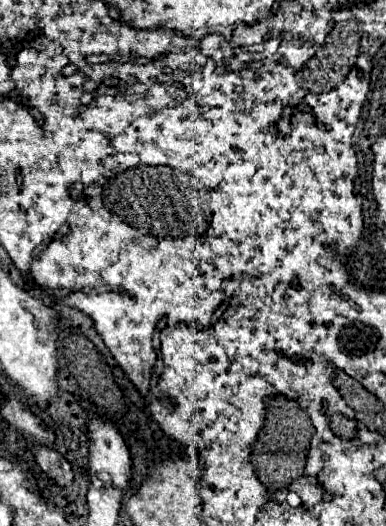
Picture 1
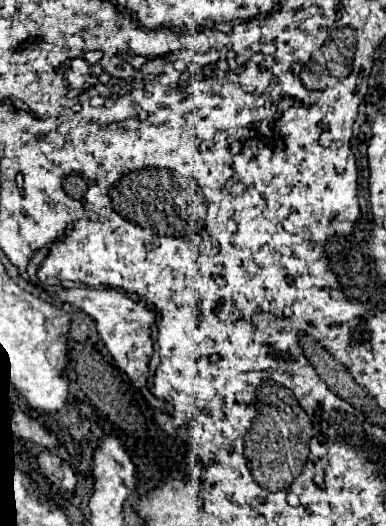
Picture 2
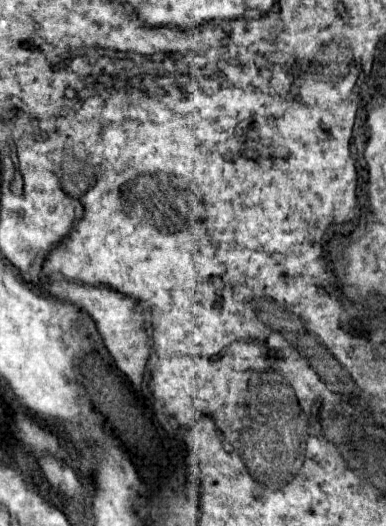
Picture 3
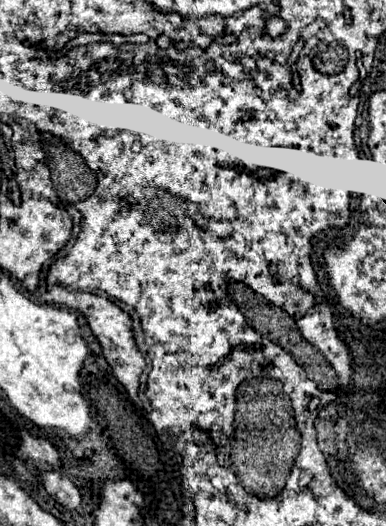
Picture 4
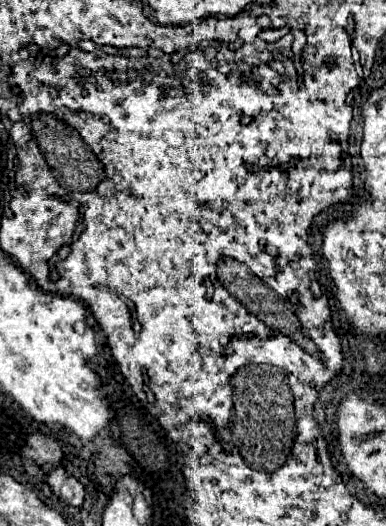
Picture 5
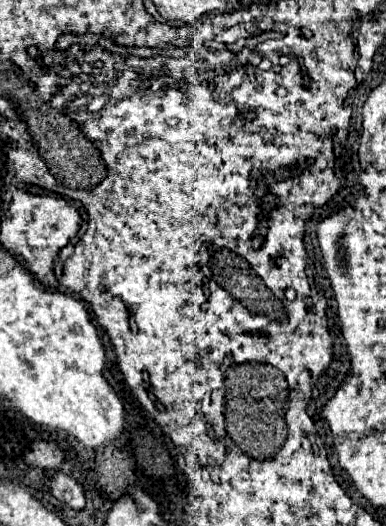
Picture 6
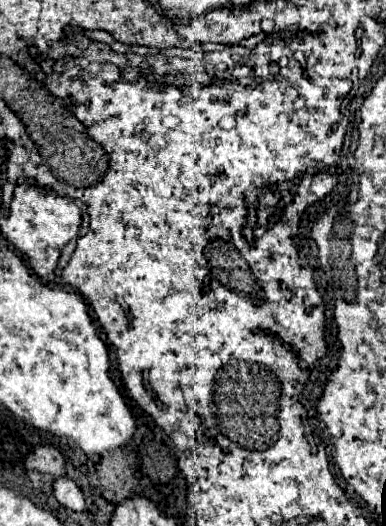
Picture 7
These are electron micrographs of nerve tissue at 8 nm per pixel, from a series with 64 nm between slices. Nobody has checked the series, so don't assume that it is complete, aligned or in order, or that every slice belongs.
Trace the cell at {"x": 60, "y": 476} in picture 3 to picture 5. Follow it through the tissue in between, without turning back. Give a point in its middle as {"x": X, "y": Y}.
{"x": 68, "y": 489}

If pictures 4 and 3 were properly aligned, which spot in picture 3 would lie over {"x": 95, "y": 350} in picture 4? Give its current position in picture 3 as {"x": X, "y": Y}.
{"x": 98, "y": 342}

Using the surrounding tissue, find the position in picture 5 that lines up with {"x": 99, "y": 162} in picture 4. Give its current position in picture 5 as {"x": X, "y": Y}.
{"x": 102, "y": 154}

